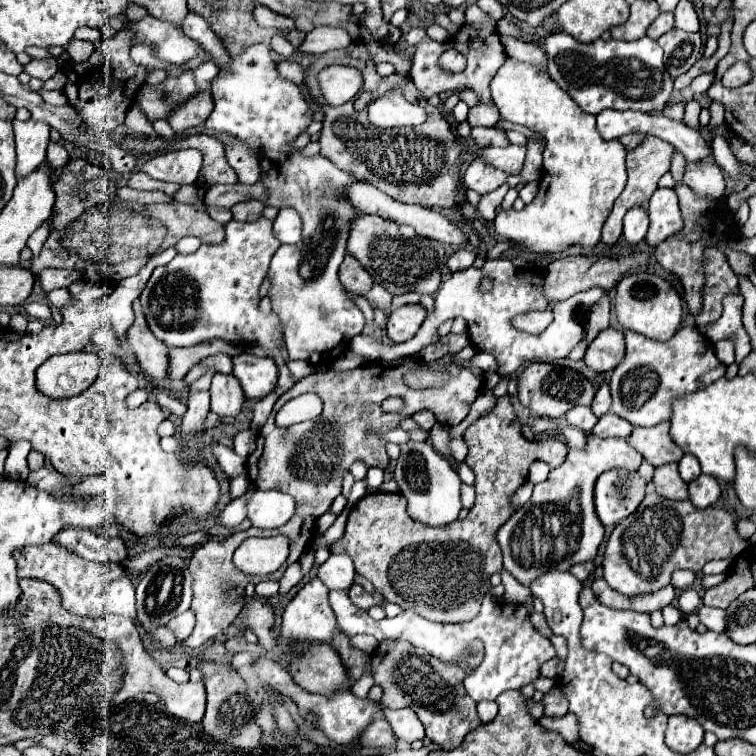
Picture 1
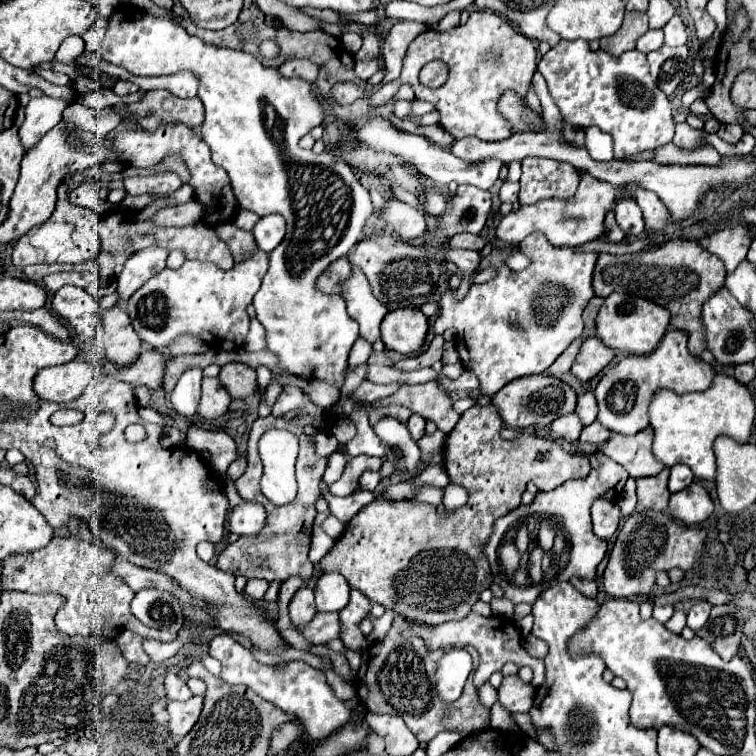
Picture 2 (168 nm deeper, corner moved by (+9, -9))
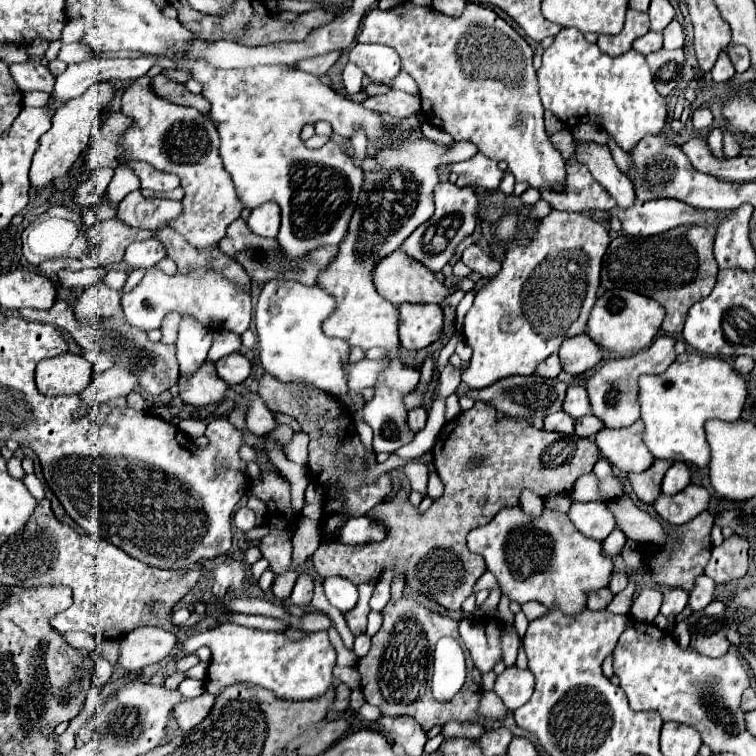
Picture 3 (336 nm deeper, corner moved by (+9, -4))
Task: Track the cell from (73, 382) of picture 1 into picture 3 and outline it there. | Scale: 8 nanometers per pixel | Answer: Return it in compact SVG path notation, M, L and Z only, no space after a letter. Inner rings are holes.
M63 353L59 357L43 359L37 365L37 389L43 395L77 395L81 393L93 377L93 365L73 353Z

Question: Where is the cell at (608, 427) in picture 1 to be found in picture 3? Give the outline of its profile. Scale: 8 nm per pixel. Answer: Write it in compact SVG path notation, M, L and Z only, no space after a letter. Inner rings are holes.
M585 415L585 417L579 417L575 421L575 435L577 437L593 437L595 433L599 433L599 429L603 429L603 421L599 421L597 417L593 415Z

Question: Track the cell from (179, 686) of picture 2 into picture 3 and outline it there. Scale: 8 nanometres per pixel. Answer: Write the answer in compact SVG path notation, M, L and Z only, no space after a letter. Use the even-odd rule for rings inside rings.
M185 679L185 681L179 685L179 691L181 691L181 695L183 695L185 699L193 699L193 697L199 697L199 695L205 691L205 687L203 687L203 683L197 681L197 679Z

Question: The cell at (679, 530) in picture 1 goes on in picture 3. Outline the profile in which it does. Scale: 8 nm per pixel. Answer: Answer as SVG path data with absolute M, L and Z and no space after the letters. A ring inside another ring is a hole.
M613 573L609 589L611 589L611 593L619 593L619 591L623 591L627 587L627 583L629 583L629 577L625 573Z

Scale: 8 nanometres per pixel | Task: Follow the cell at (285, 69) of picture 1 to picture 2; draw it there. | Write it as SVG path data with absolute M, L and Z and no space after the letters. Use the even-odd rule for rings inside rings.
M289 60L279 66L279 74L283 74L285 78L303 78L305 82L315 82L317 68L319 66L309 60Z

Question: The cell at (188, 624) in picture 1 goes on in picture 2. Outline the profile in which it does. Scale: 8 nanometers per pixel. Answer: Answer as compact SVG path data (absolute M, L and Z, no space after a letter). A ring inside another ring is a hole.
M53 538L43 550L33 554L13 554L3 562L3 590L19 590L31 594L59 594L65 598L63 606L55 614L57 630L69 636L91 636L105 616L109 616L117 628L133 630L143 638L155 638L161 642L173 642L175 634L165 630L153 630L143 626L129 610L135 592L117 576L111 574L109 566L115 554L93 542L77 538Z

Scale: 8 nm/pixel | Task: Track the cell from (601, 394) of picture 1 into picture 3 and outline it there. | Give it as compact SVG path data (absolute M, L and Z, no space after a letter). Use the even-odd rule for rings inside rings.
M569 385L567 395L563 401L563 411L569 413L573 419L579 419L583 415L591 413L591 405L587 399L587 391L583 385Z

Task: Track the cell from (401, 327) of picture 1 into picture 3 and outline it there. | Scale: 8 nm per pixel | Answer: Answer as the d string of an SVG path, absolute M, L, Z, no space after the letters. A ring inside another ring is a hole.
M413 305L399 307L399 339L403 349L423 349L441 337L443 309L439 305Z

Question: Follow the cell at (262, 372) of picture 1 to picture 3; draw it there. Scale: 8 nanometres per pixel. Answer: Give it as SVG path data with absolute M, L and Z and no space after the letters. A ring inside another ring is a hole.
M231 353L223 359L219 359L215 363L215 367L217 367L217 375L223 381L227 381L229 385L243 383L251 373L251 361L247 357L243 357L241 353Z

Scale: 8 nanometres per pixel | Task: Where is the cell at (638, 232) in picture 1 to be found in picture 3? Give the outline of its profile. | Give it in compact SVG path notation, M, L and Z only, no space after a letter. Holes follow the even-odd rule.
M583 143L583 149L579 149L579 153L575 153L575 159L579 163L583 163L593 179L603 185L615 199L617 199L617 207L631 207L635 203L635 191L631 181L617 169L609 147L605 145L591 145L591 143Z

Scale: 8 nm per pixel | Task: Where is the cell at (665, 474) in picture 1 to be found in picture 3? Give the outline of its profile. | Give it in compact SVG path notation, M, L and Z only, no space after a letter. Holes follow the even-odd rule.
M655 459L653 465L651 465L647 471L643 471L643 473L629 473L629 481L633 483L633 491L635 491L635 495L637 495L643 503L651 505L651 503L657 499L657 495L661 493L663 475L667 473L667 469L669 469L671 465L673 465L671 459L669 459L669 461Z

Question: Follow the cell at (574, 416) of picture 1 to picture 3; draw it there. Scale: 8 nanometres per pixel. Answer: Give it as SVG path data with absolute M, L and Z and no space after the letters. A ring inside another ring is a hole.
M557 411L545 417L545 429L547 431L557 431L563 435L571 435L573 433L573 419L565 413L565 411Z

